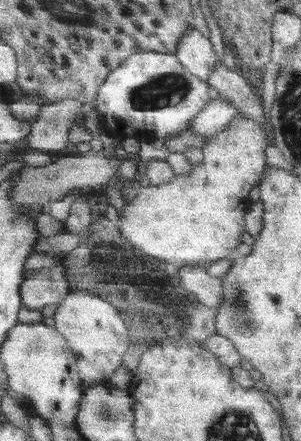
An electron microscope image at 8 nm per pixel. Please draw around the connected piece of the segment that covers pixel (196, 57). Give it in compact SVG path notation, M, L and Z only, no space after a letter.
M194 27L191 32L183 36L183 42L179 43L176 57L182 62L182 66L195 76L209 84L210 76L215 73L219 62L215 48L209 38L205 38Z

